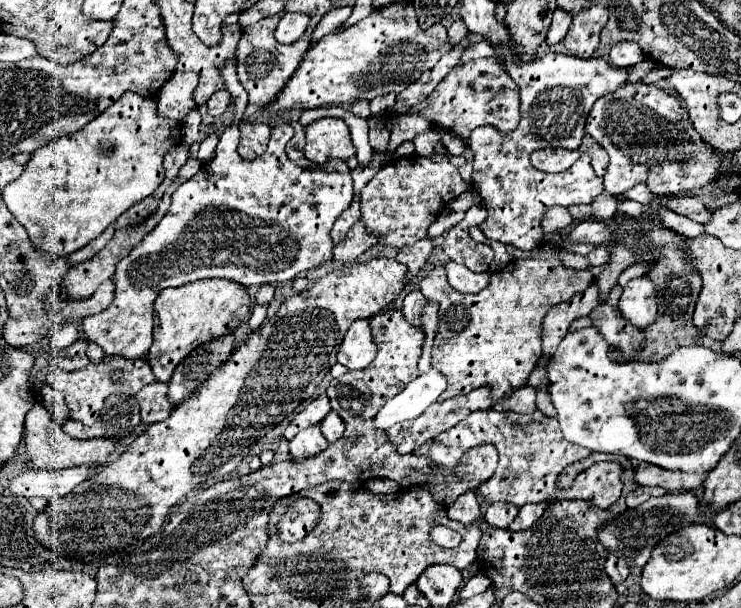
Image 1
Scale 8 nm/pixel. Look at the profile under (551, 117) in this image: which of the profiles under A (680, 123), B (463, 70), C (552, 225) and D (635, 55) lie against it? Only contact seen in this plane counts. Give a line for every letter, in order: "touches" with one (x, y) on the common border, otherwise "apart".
A: touches (594, 103)
B: touches (519, 109)
C: touches (545, 213)
D: touches (614, 65)

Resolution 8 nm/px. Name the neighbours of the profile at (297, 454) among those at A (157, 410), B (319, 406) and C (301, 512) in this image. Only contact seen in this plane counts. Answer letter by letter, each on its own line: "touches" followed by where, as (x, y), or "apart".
A: apart
B: touches (302, 430)
C: apart

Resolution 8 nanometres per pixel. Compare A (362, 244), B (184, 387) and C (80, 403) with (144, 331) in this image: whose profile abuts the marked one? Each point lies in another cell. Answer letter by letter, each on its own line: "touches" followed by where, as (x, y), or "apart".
A: touches (333, 251)
B: apart
C: touches (125, 357)

